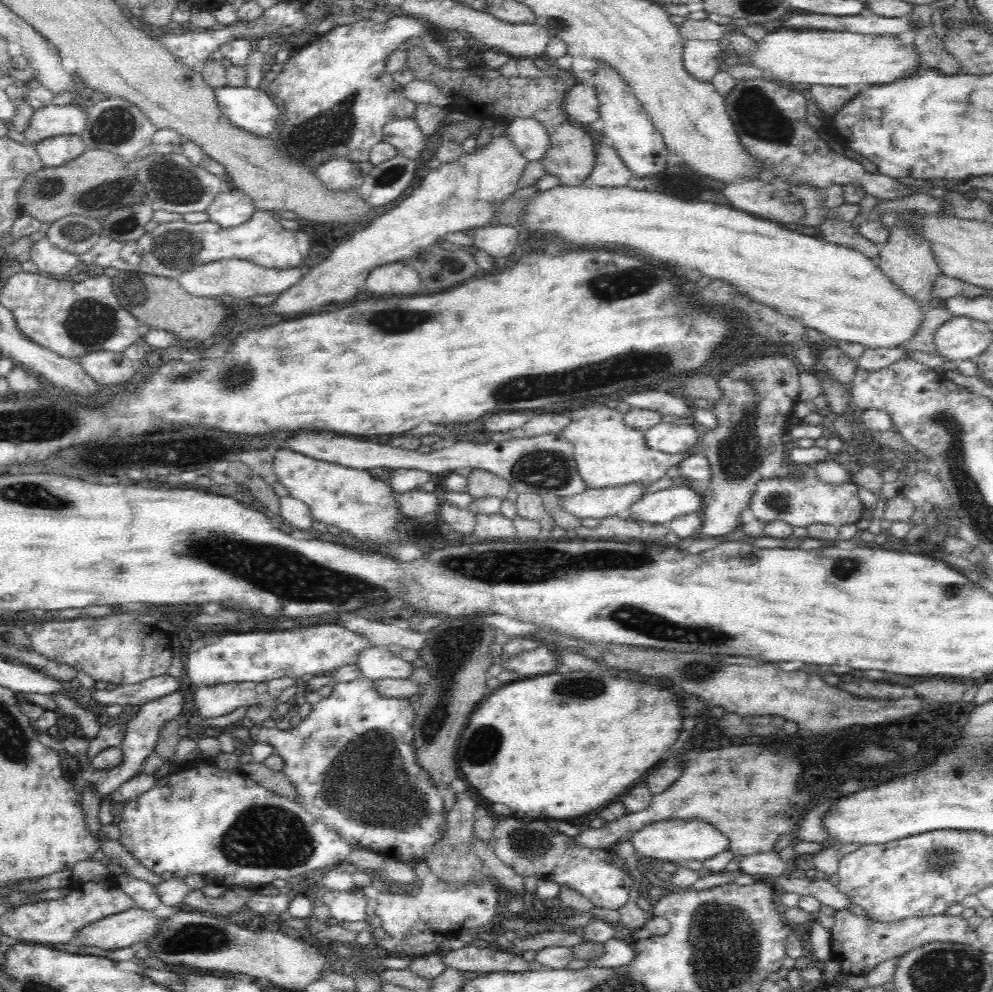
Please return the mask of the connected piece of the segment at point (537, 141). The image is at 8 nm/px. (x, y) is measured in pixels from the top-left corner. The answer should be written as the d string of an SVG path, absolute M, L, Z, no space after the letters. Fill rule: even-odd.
M534 118L516 119L507 123L504 135L527 161L540 160L548 150L546 129Z

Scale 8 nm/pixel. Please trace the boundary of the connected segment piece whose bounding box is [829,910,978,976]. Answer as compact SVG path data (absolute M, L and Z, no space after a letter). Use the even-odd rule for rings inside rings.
M842 910L834 915L835 921L830 928L830 960L840 962L841 974L848 976L864 975L884 961L912 951L914 948L940 942L948 944L977 944L977 932L970 929L968 921L961 916L920 916L910 917L898 922L876 922L864 916L856 916L850 911Z

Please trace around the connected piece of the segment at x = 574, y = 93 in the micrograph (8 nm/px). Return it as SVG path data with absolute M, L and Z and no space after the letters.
M579 80L566 91L563 109L572 122L583 127L601 118L595 87Z

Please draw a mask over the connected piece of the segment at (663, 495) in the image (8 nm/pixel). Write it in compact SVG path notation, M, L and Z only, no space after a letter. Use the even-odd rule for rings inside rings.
M678 484L668 489L648 492L624 513L628 518L668 525L675 518L701 513L701 494L691 487Z

